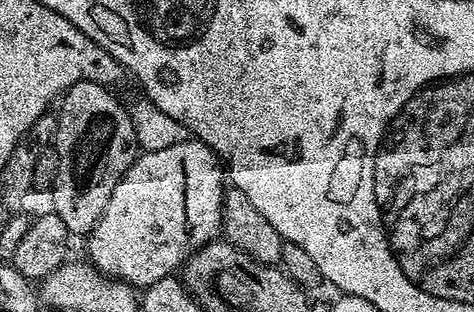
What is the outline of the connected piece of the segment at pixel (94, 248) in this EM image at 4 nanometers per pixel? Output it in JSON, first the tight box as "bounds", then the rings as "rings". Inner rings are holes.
{"bounds":[86,139,225,287],"rings":[[[188,139],[173,143],[173,147],[165,147],[161,151],[140,152],[129,171],[123,173],[121,183],[117,183],[109,199],[109,207],[86,238],[86,260],[105,276],[125,281],[132,287],[146,287],[170,277],[186,265],[194,253],[220,236],[225,225],[224,196],[224,166],[215,152],[202,141]]]}

